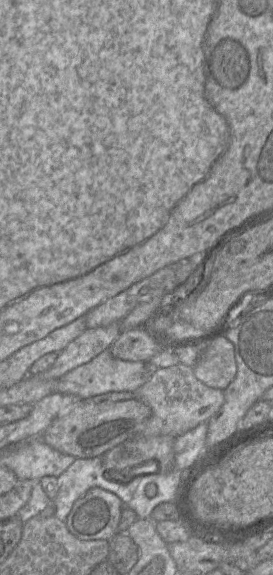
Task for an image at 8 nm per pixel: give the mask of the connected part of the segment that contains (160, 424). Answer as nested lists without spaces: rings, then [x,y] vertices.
[[[181,363],[168,368],[152,369],[147,382],[134,392],[151,410],[150,418],[138,437],[183,435],[207,422],[221,408],[224,402],[223,391],[203,384],[195,377],[193,367]]]

